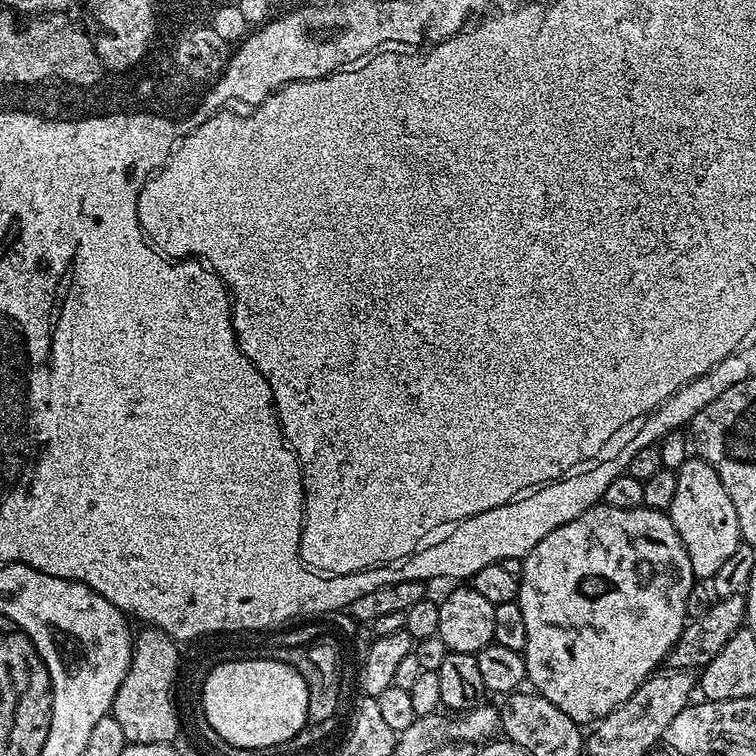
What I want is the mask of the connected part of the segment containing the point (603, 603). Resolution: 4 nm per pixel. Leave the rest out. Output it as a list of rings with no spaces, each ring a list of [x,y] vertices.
[[[601,502],[594,505],[592,509],[586,510],[580,517],[574,518],[574,522],[566,522],[566,526],[558,526],[558,530],[550,530],[550,534],[546,534],[546,538],[542,538],[542,542],[538,542],[538,546],[534,546],[534,550],[528,552],[522,563],[524,569],[518,603],[526,628],[525,648],[522,651],[526,680],[539,695],[545,696],[550,703],[558,706],[558,710],[562,710],[562,714],[566,714],[574,721],[595,722],[604,717],[604,713],[626,702],[626,698],[630,698],[630,694],[634,694],[634,690],[638,690],[638,686],[642,686],[642,682],[661,667],[659,664],[663,665],[667,661],[668,653],[680,640],[686,625],[684,615],[688,612],[687,600],[692,592],[694,577],[690,558],[667,512],[645,507],[634,510],[614,510],[612,506],[606,506]]]

